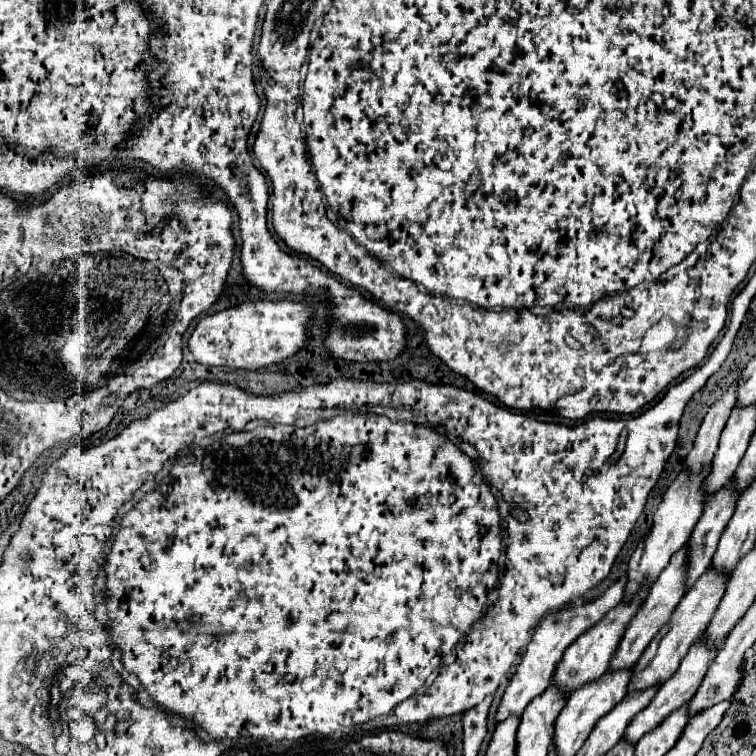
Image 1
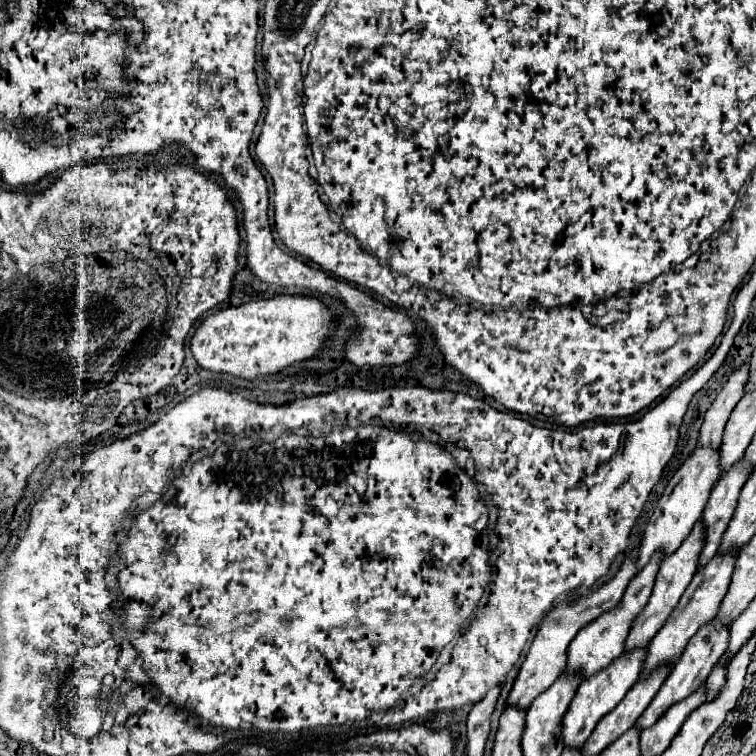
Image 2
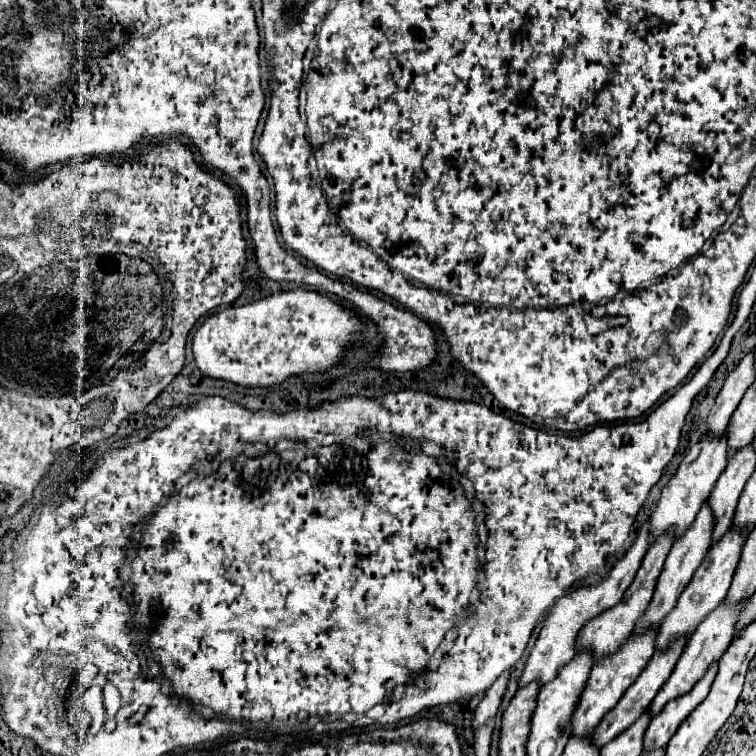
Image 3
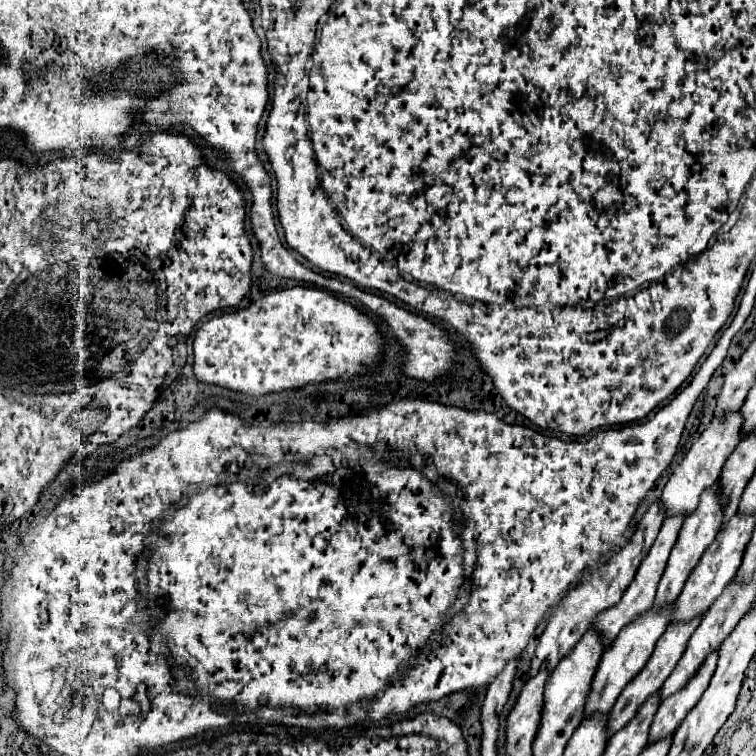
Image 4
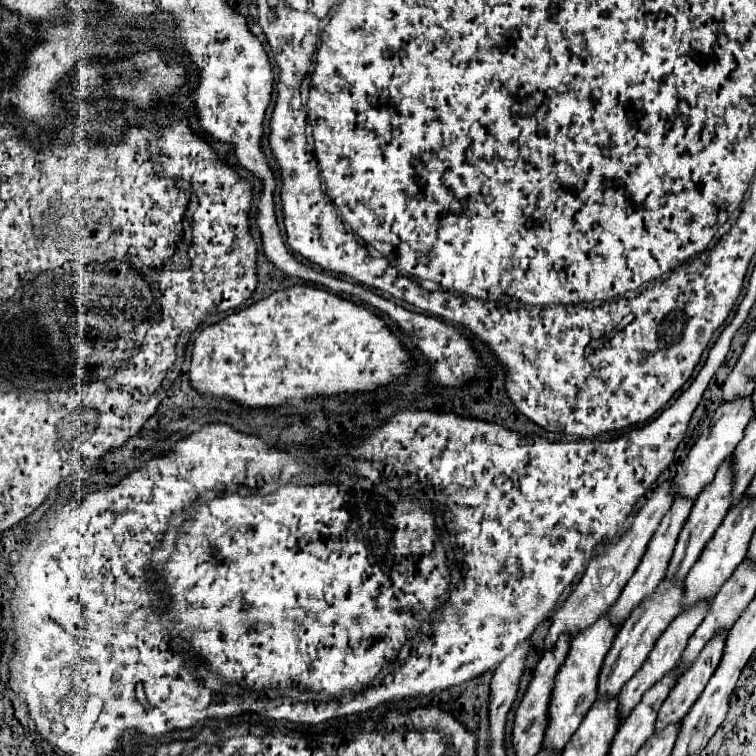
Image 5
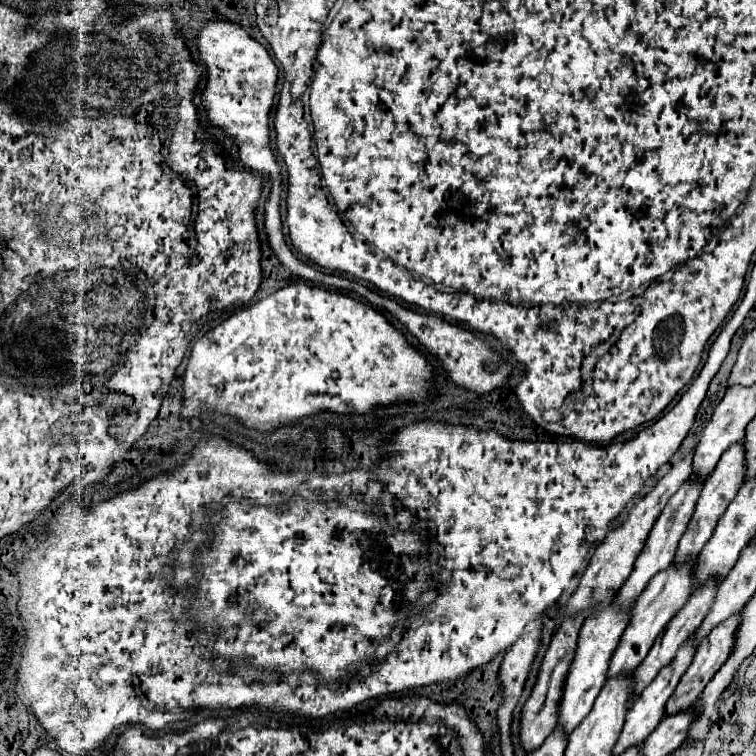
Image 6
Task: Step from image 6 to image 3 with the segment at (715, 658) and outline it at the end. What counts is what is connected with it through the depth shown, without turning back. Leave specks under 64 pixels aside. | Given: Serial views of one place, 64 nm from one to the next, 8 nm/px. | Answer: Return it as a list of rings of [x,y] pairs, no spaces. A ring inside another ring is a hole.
[[[712,664],[706,676],[684,696],[670,700],[664,710],[652,718],[646,734],[644,734],[644,752],[652,752],[656,748],[666,748],[678,726],[688,718],[688,714],[708,696],[714,676],[718,672],[718,664]]]

